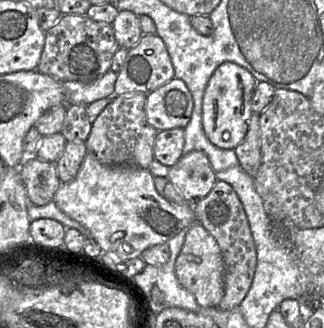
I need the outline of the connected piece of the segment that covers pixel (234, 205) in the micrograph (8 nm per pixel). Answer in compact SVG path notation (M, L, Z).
M217 180L212 190L194 206L197 222L200 223L217 241L224 263L224 291L217 308L221 311L238 307L250 289L257 264L257 253L244 207L233 187Z

